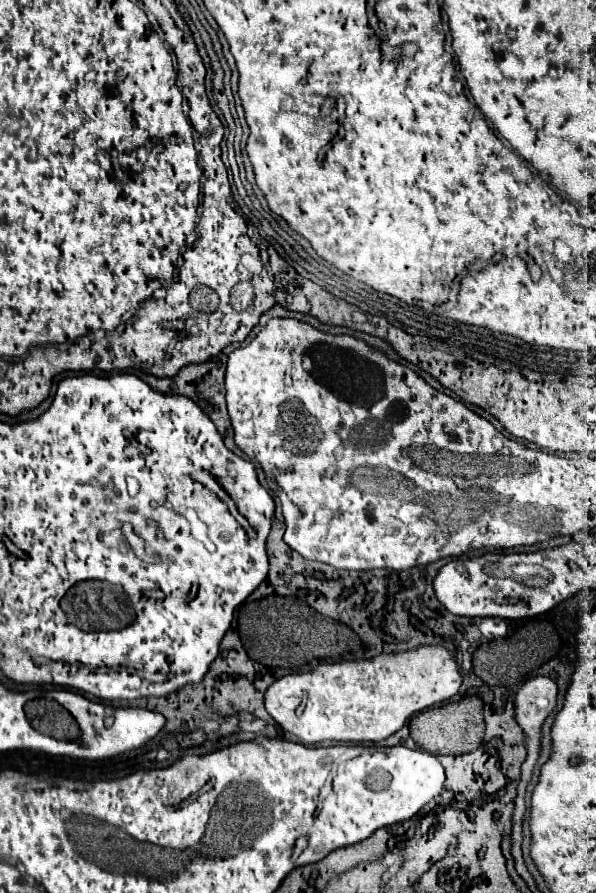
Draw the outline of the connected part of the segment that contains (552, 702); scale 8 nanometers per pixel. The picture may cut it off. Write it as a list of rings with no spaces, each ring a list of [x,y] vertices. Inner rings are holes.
[[[532,677],[528,679],[522,689],[516,693],[516,721],[520,723],[520,727],[524,729],[526,737],[528,737],[528,757],[522,765],[522,779],[520,779],[520,785],[518,785],[518,797],[516,797],[516,809],[514,809],[514,821],[516,821],[516,841],[522,841],[522,819],[524,819],[524,813],[526,813],[526,785],[530,783],[532,779],[532,771],[534,771],[534,765],[538,763],[538,757],[540,757],[540,743],[542,743],[542,723],[544,719],[554,711],[556,707],[556,701],[558,701],[558,687],[552,679],[548,677]]]

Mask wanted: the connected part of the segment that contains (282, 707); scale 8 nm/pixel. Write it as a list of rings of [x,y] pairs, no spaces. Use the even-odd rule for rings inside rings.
[[[418,647],[368,661],[342,661],[320,665],[310,673],[288,674],[268,687],[264,703],[272,719],[302,743],[378,743],[400,731],[414,711],[454,697],[460,683],[462,675],[448,649]]]

